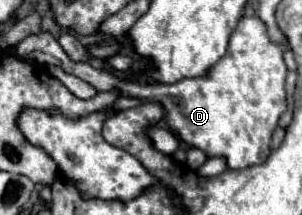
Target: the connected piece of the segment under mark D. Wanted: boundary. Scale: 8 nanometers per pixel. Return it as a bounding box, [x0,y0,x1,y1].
[16,16,286,170]

